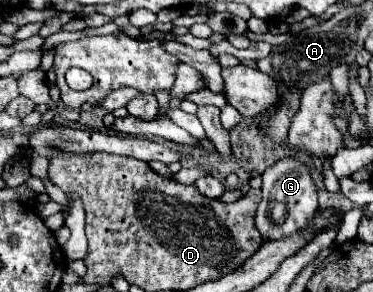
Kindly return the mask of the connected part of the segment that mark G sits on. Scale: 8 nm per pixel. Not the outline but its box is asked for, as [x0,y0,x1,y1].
[255,160,317,240]

